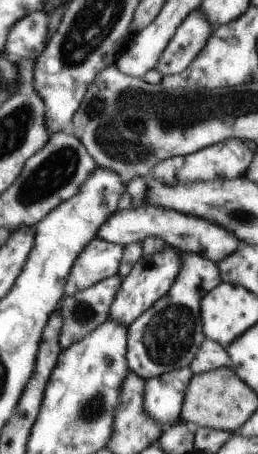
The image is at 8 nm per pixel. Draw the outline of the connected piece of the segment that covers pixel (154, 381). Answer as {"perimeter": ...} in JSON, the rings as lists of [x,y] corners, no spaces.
{"perimeter":[[[186,366],[145,380],[144,410],[156,424],[166,427],[181,420],[184,395],[192,375],[191,368]]]}

